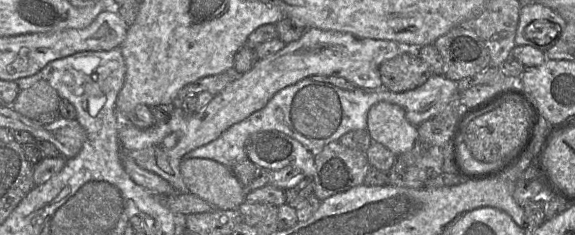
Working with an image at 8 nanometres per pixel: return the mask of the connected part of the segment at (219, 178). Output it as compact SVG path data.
M207 158L182 160L180 172L189 193L216 209L234 210L245 201L246 189L230 168Z

